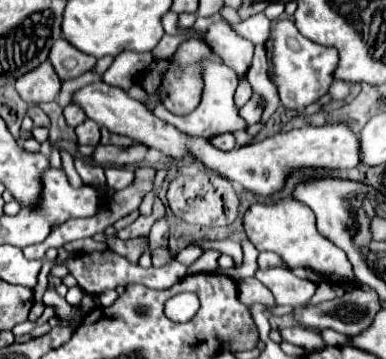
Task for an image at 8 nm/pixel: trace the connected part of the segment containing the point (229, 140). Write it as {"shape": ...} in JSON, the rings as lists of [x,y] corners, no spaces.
{"shape":[[[223,133],[223,135],[217,135],[217,137],[211,137],[211,143],[213,147],[221,149],[221,151],[231,151],[235,147],[235,139],[231,133]]]}

